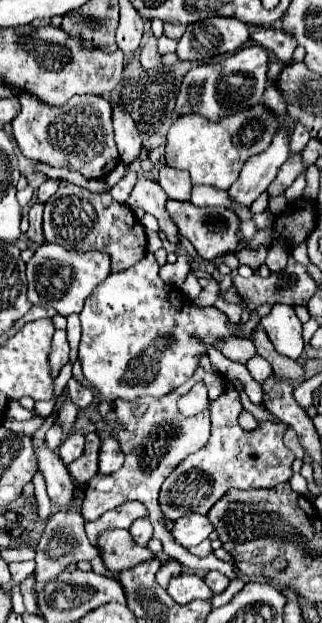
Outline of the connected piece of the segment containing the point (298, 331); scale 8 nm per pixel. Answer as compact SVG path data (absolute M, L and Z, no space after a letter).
M284 303L272 305L270 313L260 319L260 325L268 333L278 353L292 359L300 357L302 347L304 347L302 323L296 317L292 305L284 305Z

